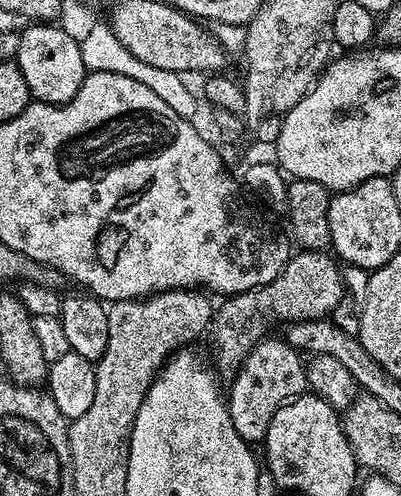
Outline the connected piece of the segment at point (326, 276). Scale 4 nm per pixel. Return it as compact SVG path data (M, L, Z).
M296 251L270 283L245 293L231 294L225 300L228 302L215 310L210 326L212 353L216 356L215 372L224 379L235 377L254 346L265 340L268 321L295 323L327 318L334 307L338 307L338 299L342 299L344 284L340 270L337 258L331 252Z

